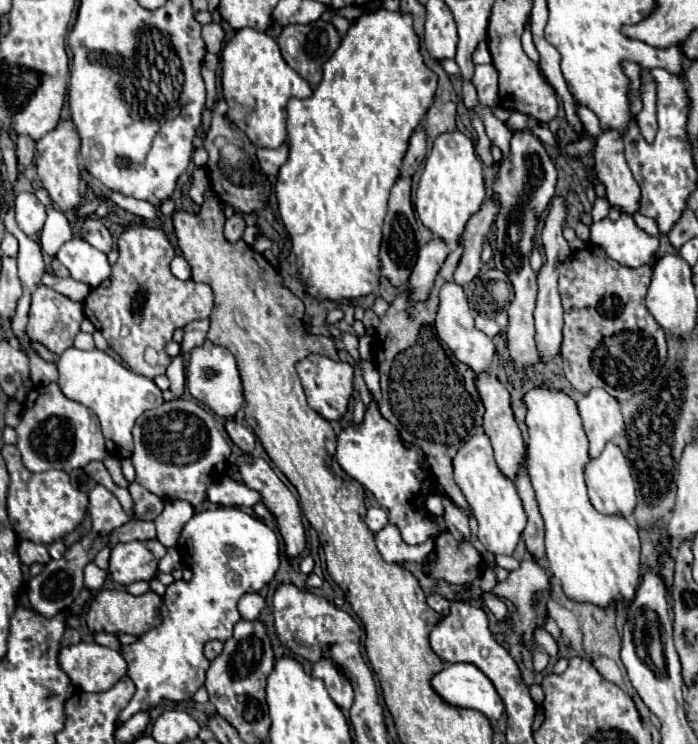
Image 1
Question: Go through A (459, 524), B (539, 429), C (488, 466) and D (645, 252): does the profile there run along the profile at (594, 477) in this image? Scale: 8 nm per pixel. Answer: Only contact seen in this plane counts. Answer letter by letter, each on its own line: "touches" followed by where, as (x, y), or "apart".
A: apart
B: touches (589, 498)
C: apart
D: apart

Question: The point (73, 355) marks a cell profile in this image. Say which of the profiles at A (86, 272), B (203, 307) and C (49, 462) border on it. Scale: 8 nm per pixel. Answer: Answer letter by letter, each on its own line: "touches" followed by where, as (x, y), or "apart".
A: apart
B: touches (133, 370)
C: touches (89, 409)

